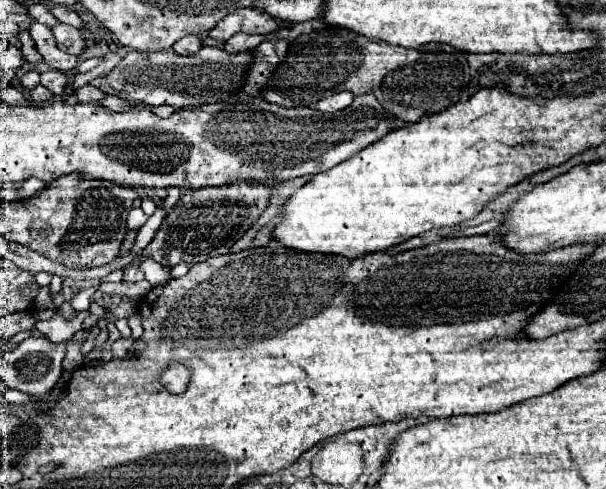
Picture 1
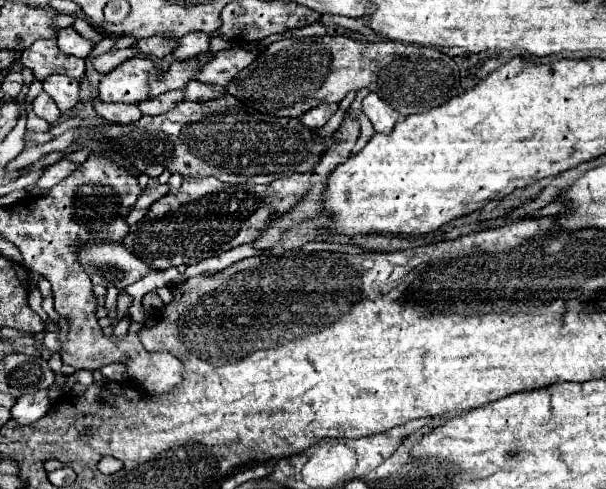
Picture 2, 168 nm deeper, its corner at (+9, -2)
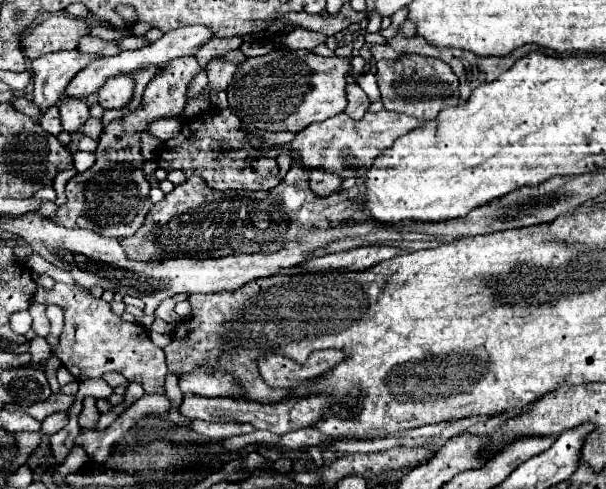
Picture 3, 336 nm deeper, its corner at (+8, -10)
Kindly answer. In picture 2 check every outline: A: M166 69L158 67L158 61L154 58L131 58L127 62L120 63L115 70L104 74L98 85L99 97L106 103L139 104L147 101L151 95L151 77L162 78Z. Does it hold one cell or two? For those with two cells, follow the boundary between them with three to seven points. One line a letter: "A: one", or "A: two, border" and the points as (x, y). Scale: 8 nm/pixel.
A: one

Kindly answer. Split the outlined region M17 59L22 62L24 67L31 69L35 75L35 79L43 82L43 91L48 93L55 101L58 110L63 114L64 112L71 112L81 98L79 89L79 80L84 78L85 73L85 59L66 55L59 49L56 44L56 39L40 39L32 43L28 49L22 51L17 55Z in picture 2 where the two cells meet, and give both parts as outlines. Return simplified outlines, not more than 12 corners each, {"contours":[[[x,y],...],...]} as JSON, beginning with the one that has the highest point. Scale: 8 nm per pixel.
{"contours":[[[56,39],[17,55],[38,81],[60,74],[81,80],[85,59],[66,55]],[[55,74],[43,81],[43,91],[62,114],[81,98],[79,80]]]}

